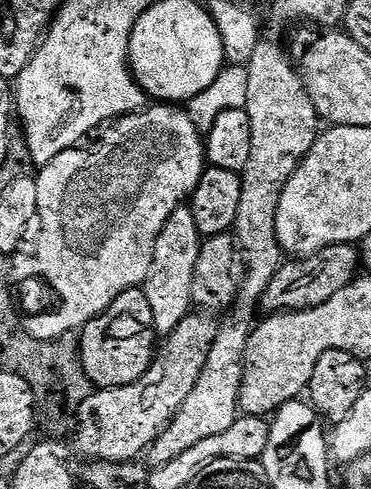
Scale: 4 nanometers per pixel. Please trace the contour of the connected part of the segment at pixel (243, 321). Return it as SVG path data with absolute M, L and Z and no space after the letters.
M262 39L257 43L254 55L246 64L250 75L250 88L246 98L244 111L248 113L250 119L250 132L253 136L250 144L250 159L246 163L242 176L242 203L238 203L238 219L234 226L234 237L238 242L238 249L244 252L244 261L248 264L248 270L244 273L244 282L241 280L238 285L238 292L231 306L233 321L229 325L221 324L216 332L214 347L206 359L206 363L200 366L198 383L194 391L190 391L190 399L182 403L182 407L176 412L176 418L172 420L151 449L146 454L146 461L149 466L159 467L169 465L178 455L182 455L190 447L202 443L202 439L210 439L214 435L222 435L222 431L228 430L236 421L238 410L240 409L240 388L242 387L242 375L244 374L244 356L248 346L248 336L252 334L254 326L257 324L256 305L263 302L264 292L270 287L270 279L280 270L282 264L282 250L278 243L278 207L284 194L286 183L298 171L298 167L303 163L304 156L314 147L316 138L322 132L322 119L316 114L314 103L304 81L300 77L299 68L288 58L288 53L276 41Z

